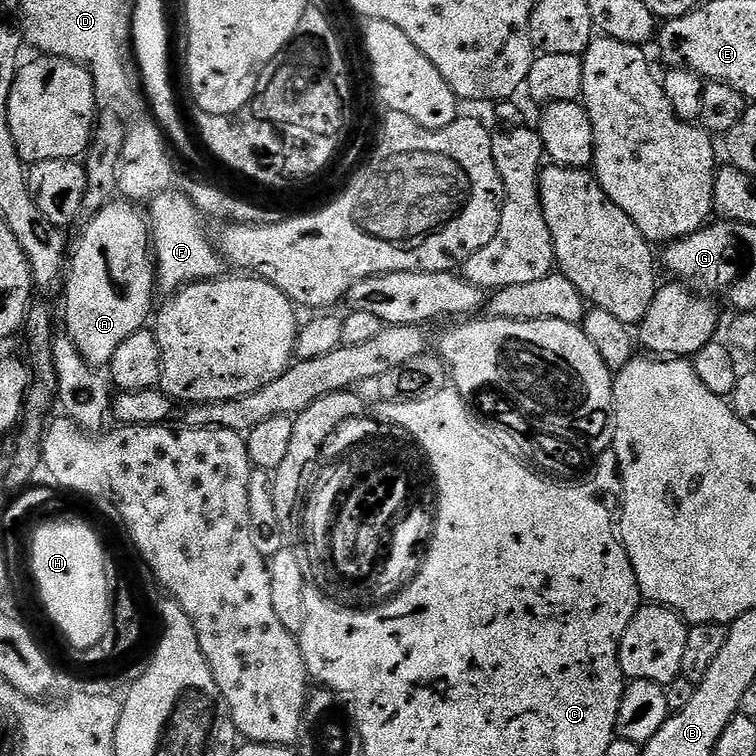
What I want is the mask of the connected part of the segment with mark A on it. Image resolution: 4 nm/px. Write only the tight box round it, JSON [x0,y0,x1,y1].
[62,198,158,366]

